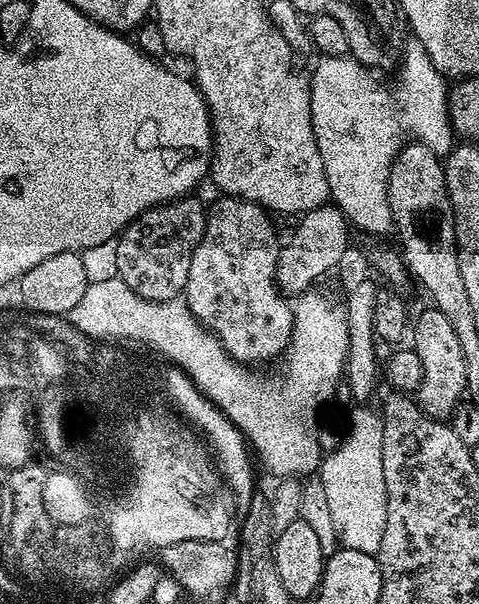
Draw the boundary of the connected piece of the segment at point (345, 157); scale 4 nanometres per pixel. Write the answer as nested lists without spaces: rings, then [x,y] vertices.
[[[415,38],[403,44],[400,67],[400,107],[396,107],[396,91],[379,83],[373,72],[348,55],[330,55],[323,60],[324,67],[311,72],[312,124],[318,149],[322,153],[322,165],[326,181],[330,185],[330,199],[338,207],[353,228],[369,231],[372,235],[384,235],[393,230],[392,214],[388,204],[388,178],[392,166],[406,141],[425,143],[435,155],[444,157],[454,146],[452,122],[448,116],[449,84],[445,76],[434,69],[430,55]]]

